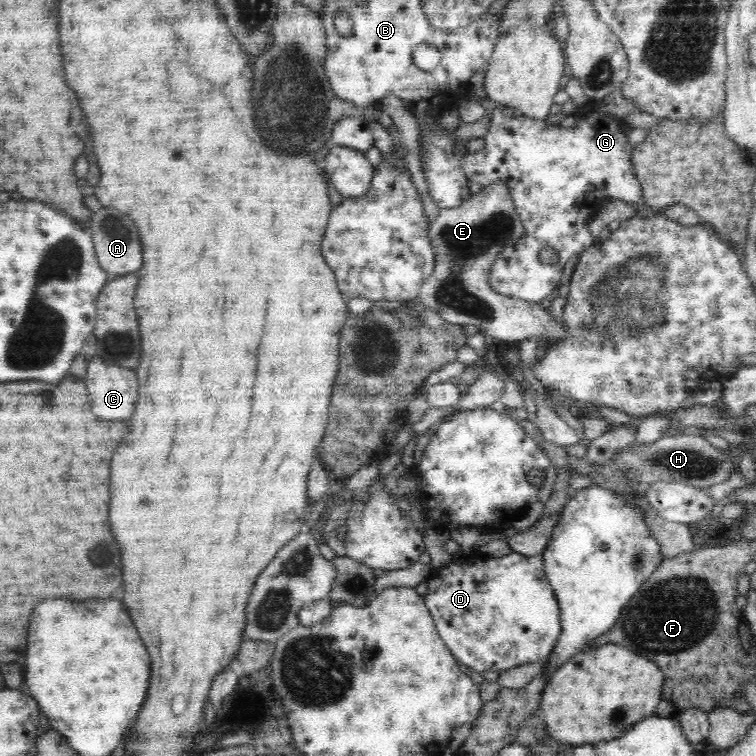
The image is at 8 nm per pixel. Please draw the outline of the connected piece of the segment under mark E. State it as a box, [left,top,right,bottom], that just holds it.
[419,180,567,344]

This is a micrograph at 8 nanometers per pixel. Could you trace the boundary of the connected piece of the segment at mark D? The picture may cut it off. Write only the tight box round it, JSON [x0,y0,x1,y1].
[424,551,561,673]

